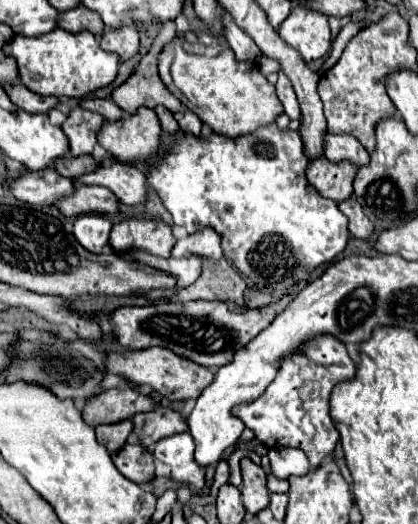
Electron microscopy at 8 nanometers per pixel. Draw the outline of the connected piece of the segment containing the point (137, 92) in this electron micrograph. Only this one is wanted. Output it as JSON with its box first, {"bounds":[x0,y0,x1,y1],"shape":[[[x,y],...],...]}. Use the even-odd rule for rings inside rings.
{"bounds":[112,22,182,114],"shape":[[[164,22],[162,28],[160,28],[160,34],[156,36],[156,40],[154,40],[154,44],[152,44],[152,48],[150,48],[150,52],[148,52],[148,54],[142,58],[142,62],[136,66],[134,74],[132,74],[120,88],[116,88],[116,90],[112,92],[114,102],[116,102],[124,112],[136,114],[136,110],[138,110],[140,106],[156,108],[158,104],[164,104],[170,112],[178,112],[178,110],[182,108],[180,100],[178,100],[176,96],[172,96],[172,94],[166,90],[164,82],[162,82],[160,76],[158,76],[158,56],[160,56],[162,48],[164,48],[174,36],[176,36],[176,24],[174,24],[174,22]]]}

